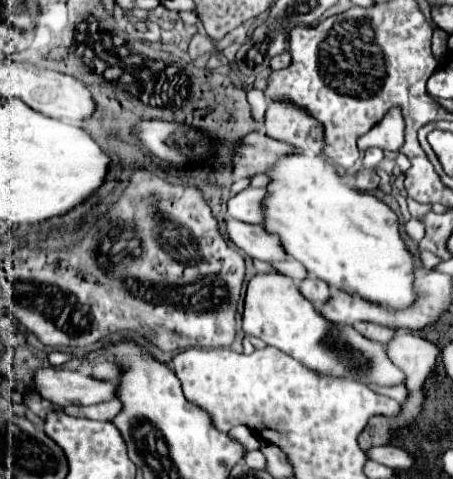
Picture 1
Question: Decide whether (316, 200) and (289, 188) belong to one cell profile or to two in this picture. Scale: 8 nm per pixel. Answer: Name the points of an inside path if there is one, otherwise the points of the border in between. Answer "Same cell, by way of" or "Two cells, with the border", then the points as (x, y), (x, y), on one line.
Same cell, by way of (304, 196)

